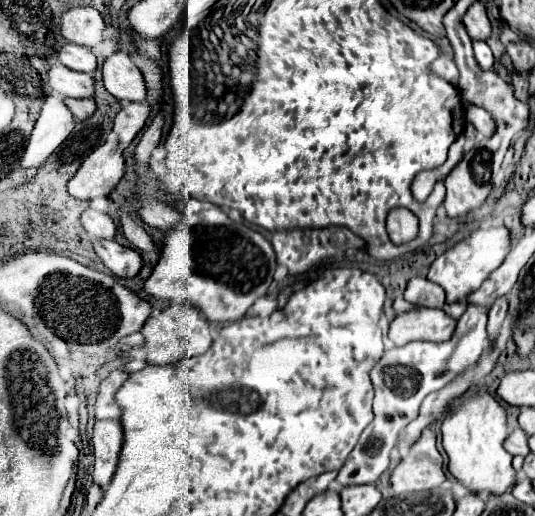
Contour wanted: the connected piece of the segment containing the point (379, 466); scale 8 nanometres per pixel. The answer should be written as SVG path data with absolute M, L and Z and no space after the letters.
M468 304L466 312L458 320L458 326L454 330L454 336L442 344L434 342L412 342L408 346L392 348L384 352L380 362L372 368L370 380L374 386L374 420L372 424L362 432L356 448L350 452L346 464L338 472L336 484L348 486L348 484L374 484L378 476L388 468L390 464L390 450L398 442L398 434L402 428L406 428L416 416L420 402L444 384L452 382L458 374L464 370L474 368L482 352L488 348L486 338L486 320L488 312L482 306Z

